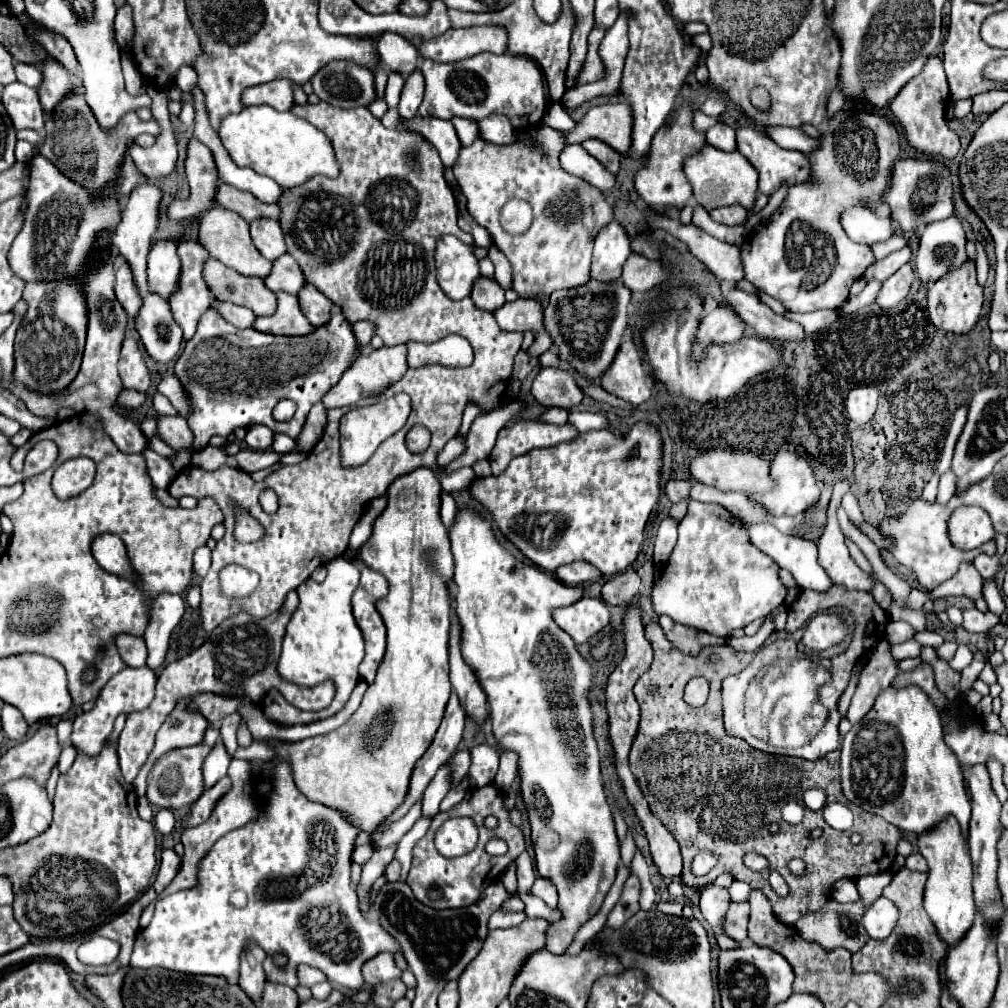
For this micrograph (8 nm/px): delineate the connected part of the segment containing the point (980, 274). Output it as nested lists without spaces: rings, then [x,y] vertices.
[[[977,242],[975,246],[977,246],[977,280],[983,286],[985,280],[987,280],[987,272],[989,272],[989,260],[987,260],[983,242]]]

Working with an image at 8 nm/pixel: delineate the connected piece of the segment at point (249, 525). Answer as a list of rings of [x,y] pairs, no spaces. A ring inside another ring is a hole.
[[[245,512],[237,514],[237,528],[235,528],[235,538],[241,542],[255,542],[263,536],[263,526],[259,526],[259,522],[255,522],[255,518],[251,518]]]

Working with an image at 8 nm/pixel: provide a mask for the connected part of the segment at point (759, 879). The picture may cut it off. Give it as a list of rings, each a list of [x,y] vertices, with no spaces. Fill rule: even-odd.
[[[649,624],[645,628],[645,634],[647,638],[651,640],[653,644],[653,650],[655,650],[655,660],[649,668],[649,672],[645,676],[641,676],[635,684],[635,698],[641,706],[641,724],[639,724],[639,734],[633,742],[633,748],[631,748],[631,756],[629,756],[629,762],[631,762],[631,772],[635,774],[637,778],[637,784],[641,786],[647,802],[649,802],[649,808],[651,812],[671,830],[671,834],[675,836],[675,840],[679,842],[681,846],[681,854],[683,854],[683,874],[681,874],[681,880],[689,886],[689,888],[697,888],[697,886],[703,886],[705,882],[709,880],[715,880],[719,874],[731,874],[735,880],[741,880],[741,882],[747,882],[753,890],[765,890],[765,896],[771,900],[773,904],[773,912],[775,916],[787,924],[787,926],[795,926],[795,922],[809,914],[809,912],[817,912],[821,910],[821,906],[825,906],[825,902],[829,900],[831,896],[831,886],[841,880],[841,878],[859,878],[859,876],[869,876],[869,874],[879,874],[879,872],[885,872],[893,866],[895,862],[895,856],[897,856],[897,842],[903,838],[903,832],[895,826],[891,826],[889,822],[885,822],[883,818],[879,816],[873,816],[865,810],[861,810],[859,806],[855,804],[849,804],[843,796],[839,798],[839,750],[827,754],[825,758],[819,758],[815,762],[807,762],[803,758],[791,758],[791,756],[773,756],[773,754],[765,754],[765,752],[759,752],[759,750],[753,750],[749,748],[749,744],[745,740],[737,740],[737,738],[731,738],[725,734],[725,728],[723,728],[723,710],[721,710],[721,682],[723,678],[731,676],[731,674],[737,674],[745,668],[745,654],[733,650],[731,646],[711,646],[711,648],[705,648],[697,658],[693,656],[687,656],[687,654],[681,654],[679,650],[675,650],[669,640],[665,638],[663,630],[659,624]],[[711,656],[717,656],[719,660],[717,662],[711,662],[709,658]],[[693,676],[703,676],[709,686],[711,686],[711,692],[709,692],[709,700],[705,706],[701,708],[693,708],[689,706],[685,700],[683,700],[683,688],[687,686],[687,682],[693,678]],[[813,786],[819,786],[819,788],[825,788],[827,790],[827,798],[829,802],[845,802],[849,804],[849,808],[853,810],[855,814],[855,824],[849,832],[837,832],[833,830],[821,816],[821,812],[811,812],[807,808],[807,814],[805,814],[805,820],[797,826],[793,824],[787,824],[783,818],[781,818],[781,808],[787,804],[787,802],[803,802],[803,792],[813,788]],[[771,824],[779,824],[779,832],[777,834],[771,834],[769,832],[769,826]],[[813,828],[821,828],[823,830],[823,836],[813,842],[807,838],[807,834],[813,830]],[[849,834],[861,834],[861,844],[853,846],[849,844]],[[701,850],[707,850],[707,852],[713,852],[719,856],[721,860],[721,870],[719,872],[713,872],[711,878],[705,876],[705,878],[695,878],[691,874],[691,862],[693,862],[693,856]],[[747,852],[755,852],[755,854],[761,854],[767,858],[769,862],[769,868],[765,868],[763,872],[753,872],[749,868],[745,868],[743,864],[743,854]],[[791,858],[801,858],[805,860],[807,864],[807,874],[805,876],[793,876],[789,870],[787,870],[787,860]],[[775,870],[779,872],[785,882],[789,884],[789,896],[787,898],[779,898],[771,886],[769,886],[769,872]]]

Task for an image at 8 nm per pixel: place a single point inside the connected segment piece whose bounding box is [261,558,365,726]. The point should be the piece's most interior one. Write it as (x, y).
(323, 641)

